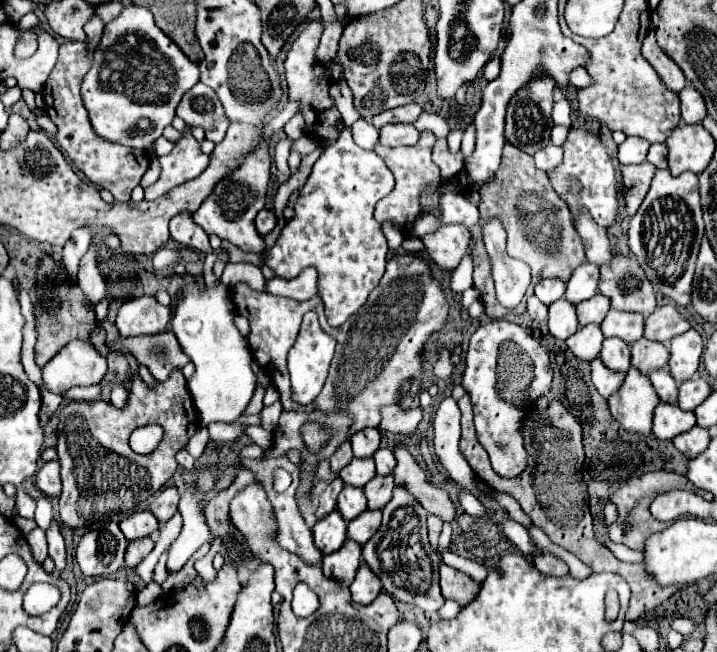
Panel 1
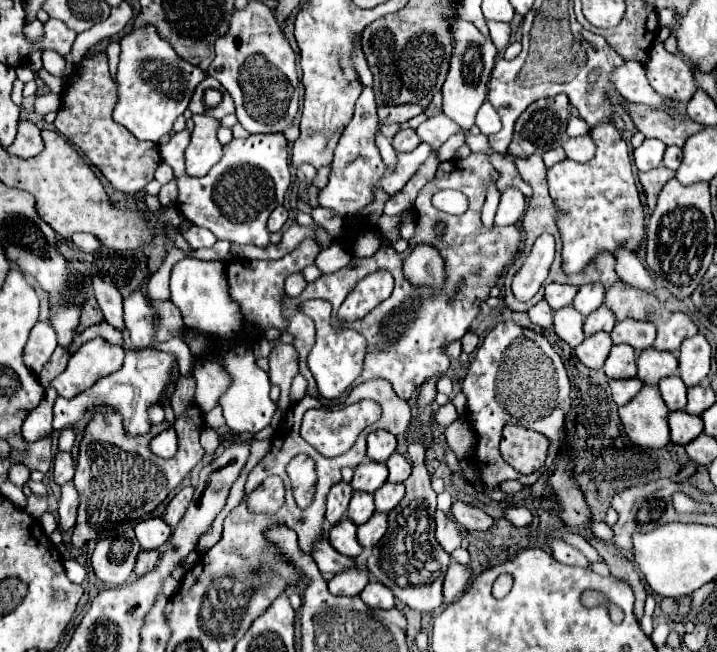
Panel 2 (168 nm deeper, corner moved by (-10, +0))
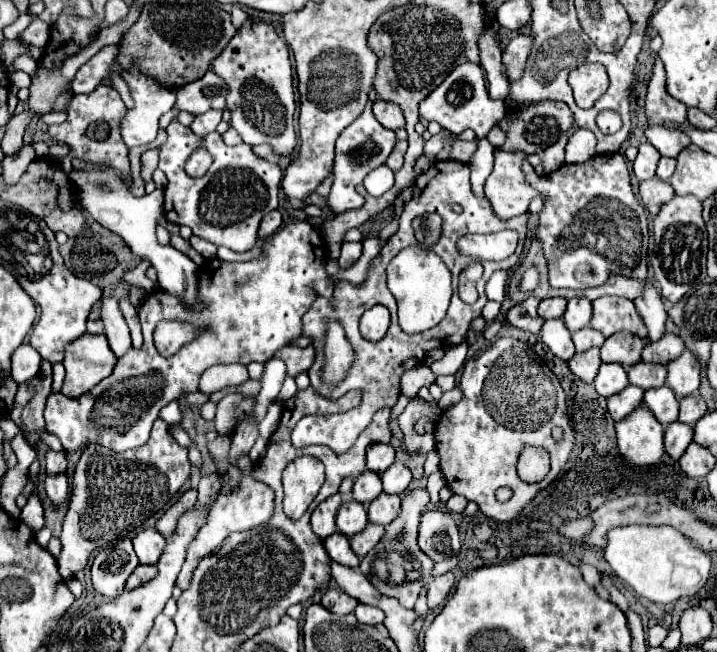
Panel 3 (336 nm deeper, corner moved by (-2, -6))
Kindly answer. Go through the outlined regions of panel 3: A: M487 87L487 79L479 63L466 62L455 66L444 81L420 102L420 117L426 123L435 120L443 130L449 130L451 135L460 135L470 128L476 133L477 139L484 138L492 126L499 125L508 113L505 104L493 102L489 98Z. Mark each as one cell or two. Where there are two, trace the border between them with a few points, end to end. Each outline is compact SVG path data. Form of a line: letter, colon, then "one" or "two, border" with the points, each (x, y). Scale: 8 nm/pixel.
A: one

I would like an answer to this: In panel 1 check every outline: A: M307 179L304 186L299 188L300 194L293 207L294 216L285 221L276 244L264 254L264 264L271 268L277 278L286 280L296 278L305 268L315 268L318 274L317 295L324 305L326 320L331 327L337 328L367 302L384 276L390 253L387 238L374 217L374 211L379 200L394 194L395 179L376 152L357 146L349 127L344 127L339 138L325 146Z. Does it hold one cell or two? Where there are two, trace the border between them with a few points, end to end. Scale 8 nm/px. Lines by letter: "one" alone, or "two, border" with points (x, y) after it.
A: one

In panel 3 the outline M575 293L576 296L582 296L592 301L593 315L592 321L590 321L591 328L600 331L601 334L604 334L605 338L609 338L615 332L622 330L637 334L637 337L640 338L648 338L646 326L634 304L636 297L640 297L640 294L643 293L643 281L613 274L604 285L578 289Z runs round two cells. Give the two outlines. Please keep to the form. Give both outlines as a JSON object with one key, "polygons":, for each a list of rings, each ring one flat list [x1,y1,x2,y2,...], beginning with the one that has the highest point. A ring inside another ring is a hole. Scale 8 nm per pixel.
{"polygons":[[[613,274,604,285,578,289,575,293,576,296,588,298,590,301,606,295,624,297,634,301,643,293,643,281]],[[606,295,592,301,592,304,591,328,600,331,605,338,622,330,637,334,640,338,648,338,648,331,634,301]]]}

